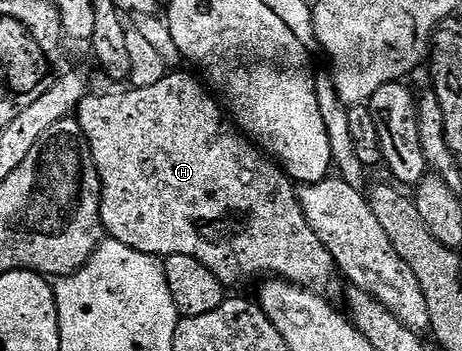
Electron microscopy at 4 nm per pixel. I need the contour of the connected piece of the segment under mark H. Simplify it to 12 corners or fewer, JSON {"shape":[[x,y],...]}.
{"shape":[[186,73],[76,110],[101,228],[322,291],[295,182]]}

